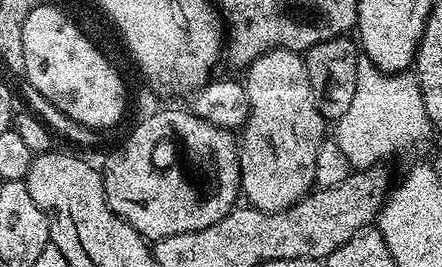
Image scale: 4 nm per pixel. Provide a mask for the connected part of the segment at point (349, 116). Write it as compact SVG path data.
M359 56L356 95L352 95L348 111L344 111L336 122L338 146L351 167L358 171L375 168L397 149L412 144L421 135L422 125L426 124L426 108L417 80L410 75L380 71L366 56Z

